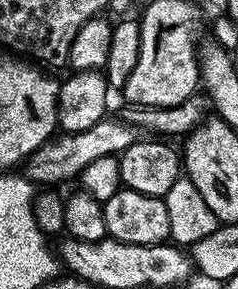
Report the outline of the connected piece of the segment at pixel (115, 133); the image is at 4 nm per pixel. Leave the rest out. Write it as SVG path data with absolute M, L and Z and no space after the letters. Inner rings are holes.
M105 116L103 121L94 123L94 127L86 127L86 131L77 133L61 132L49 137L38 151L34 151L28 160L23 162L22 173L29 181L40 187L60 187L63 181L79 178L80 173L94 159L115 157L126 151L138 139L138 131L130 127L125 121L115 116ZM113 117L113 118L112 118Z

